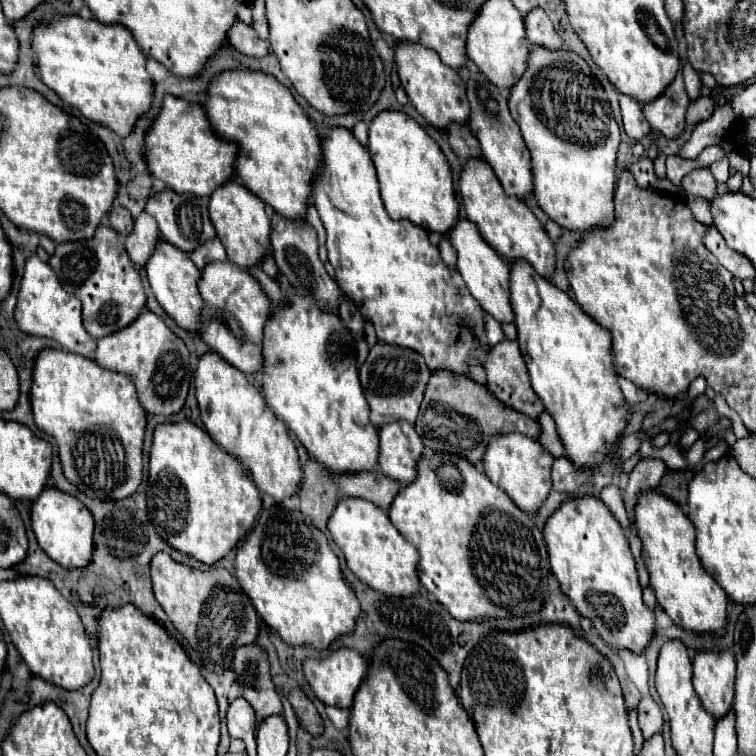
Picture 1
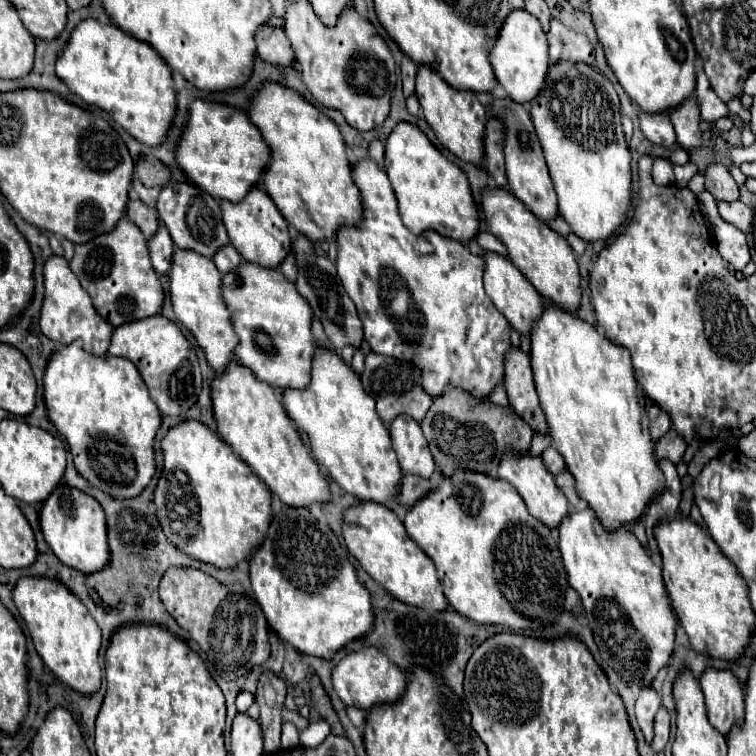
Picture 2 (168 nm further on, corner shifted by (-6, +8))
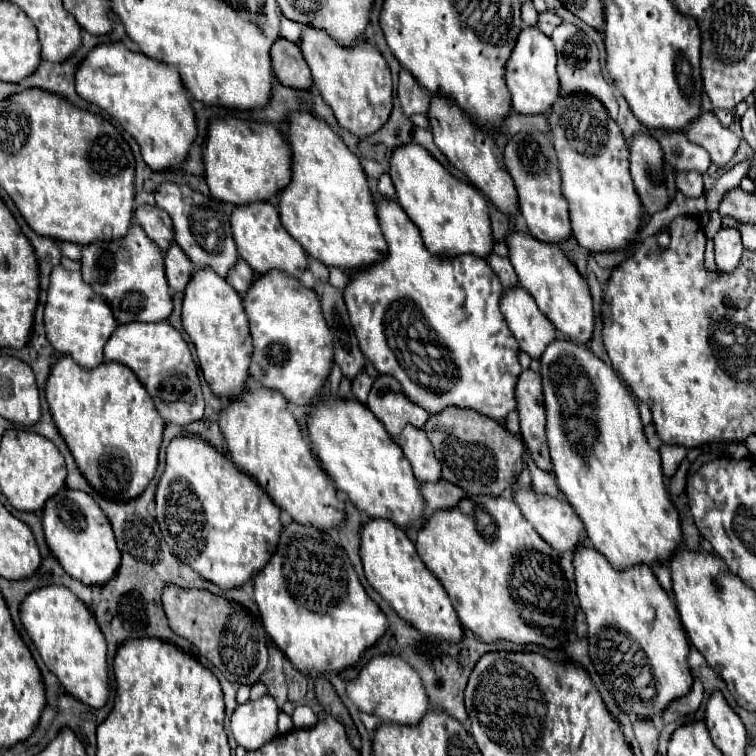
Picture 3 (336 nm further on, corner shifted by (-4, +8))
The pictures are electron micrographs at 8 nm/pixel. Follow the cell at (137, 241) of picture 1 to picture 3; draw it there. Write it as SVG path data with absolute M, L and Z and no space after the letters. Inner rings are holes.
M173 243L165 253L165 267L167 267L165 273L167 273L169 287L175 293L183 293L191 275L195 273L195 267L193 263L189 263L189 257L181 251L181 247L177 247L177 243Z

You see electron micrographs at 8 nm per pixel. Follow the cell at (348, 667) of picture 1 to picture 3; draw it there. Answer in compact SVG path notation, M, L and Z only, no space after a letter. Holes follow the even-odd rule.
M397 655L373 657L363 667L359 677L347 683L347 693L351 701L359 707L359 711L377 715L383 723L417 725L431 707L421 677L417 675L417 671L413 671L413 667L409 667L409 663L405 663Z

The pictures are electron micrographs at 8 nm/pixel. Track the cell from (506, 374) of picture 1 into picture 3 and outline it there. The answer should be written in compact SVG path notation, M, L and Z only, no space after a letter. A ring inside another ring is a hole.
M527 369L517 383L517 413L521 421L521 433L535 465L547 473L553 471L549 459L549 447L545 437L545 403L541 375Z

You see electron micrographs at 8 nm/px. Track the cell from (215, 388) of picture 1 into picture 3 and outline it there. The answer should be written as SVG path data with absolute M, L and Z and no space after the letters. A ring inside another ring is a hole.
M273 389L245 391L241 399L233 399L219 419L221 431L229 445L229 457L253 477L273 503L285 511L295 523L329 531L345 521L345 505L337 499L335 483L327 477L305 441L293 413L287 409L287 399Z

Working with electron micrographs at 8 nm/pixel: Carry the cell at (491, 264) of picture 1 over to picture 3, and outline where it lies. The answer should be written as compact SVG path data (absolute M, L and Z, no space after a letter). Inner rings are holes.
M521 287L505 289L501 311L513 337L519 341L521 351L525 351L529 357L541 359L545 347L557 341L557 329L539 311L535 299Z

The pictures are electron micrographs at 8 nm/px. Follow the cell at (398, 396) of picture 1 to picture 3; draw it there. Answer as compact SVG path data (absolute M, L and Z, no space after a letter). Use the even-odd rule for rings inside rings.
M381 375L373 381L367 407L385 425L387 433L393 439L401 435L405 425L423 429L429 419L429 413L423 407L405 399L399 383L395 379L389 379L387 375Z

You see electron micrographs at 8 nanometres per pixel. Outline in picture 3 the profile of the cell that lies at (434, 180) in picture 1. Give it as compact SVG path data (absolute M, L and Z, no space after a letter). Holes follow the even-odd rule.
M407 145L393 153L389 175L397 189L397 201L407 217L419 227L429 253L433 255L477 255L489 257L493 251L491 219L487 199L469 183L463 183L447 173L423 147Z

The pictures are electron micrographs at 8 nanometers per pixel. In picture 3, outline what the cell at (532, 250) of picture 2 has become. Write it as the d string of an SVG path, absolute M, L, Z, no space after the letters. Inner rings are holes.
M511 233L507 237L509 259L515 267L521 287L535 299L537 307L551 319L555 329L563 339L569 339L577 345L587 345L593 337L595 327L595 311L593 299L589 293L587 281L575 269L575 265L563 255L559 245L541 243L535 237L523 233Z

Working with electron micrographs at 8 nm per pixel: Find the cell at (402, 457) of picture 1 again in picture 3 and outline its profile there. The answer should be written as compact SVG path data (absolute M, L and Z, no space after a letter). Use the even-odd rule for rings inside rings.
M405 427L397 441L413 467L413 475L419 483L435 483L441 479L441 463L433 453L431 441L423 429Z

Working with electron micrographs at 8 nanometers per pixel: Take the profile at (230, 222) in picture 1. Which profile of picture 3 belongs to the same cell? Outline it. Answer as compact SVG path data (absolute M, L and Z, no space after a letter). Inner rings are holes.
M269 201L249 203L243 207L235 207L231 215L231 231L239 249L239 255L251 265L251 269L259 275L265 275L273 269L285 271L293 277L301 277L303 271L307 271L307 255L303 247L291 239L291 235L285 231L279 219L279 211Z

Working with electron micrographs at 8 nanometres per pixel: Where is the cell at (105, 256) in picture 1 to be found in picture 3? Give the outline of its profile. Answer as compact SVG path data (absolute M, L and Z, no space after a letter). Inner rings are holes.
M133 223L123 239L83 247L81 263L85 283L107 299L117 323L165 321L173 313L173 297L169 295L169 285L165 279L163 253L139 225Z

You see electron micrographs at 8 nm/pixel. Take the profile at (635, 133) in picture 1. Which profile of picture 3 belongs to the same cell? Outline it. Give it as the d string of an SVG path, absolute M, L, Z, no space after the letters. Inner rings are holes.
M657 131L655 139L659 141L663 153L665 153L665 163L671 167L679 169L697 169L705 173L711 165L709 153L691 143L685 133L667 133L667 131Z

